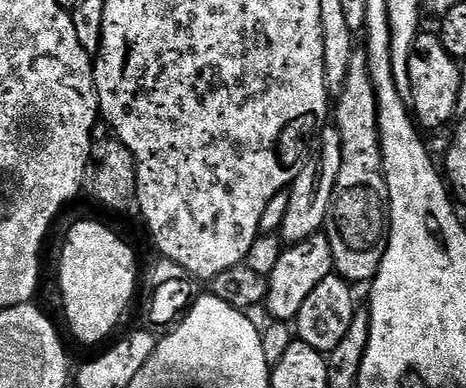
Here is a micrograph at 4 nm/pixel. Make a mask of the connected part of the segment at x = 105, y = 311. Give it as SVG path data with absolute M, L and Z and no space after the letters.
M84 219L81 223L76 223L68 231L68 244L64 247L64 252L60 255L60 295L64 298L64 315L68 318L68 327L72 330L72 335L80 343L100 343L116 326L120 323L120 318L128 311L128 306L132 303L132 298L138 295L138 279L136 283L136 255L132 252L132 247L128 243L123 243L110 228L104 223L95 223L92 219Z

